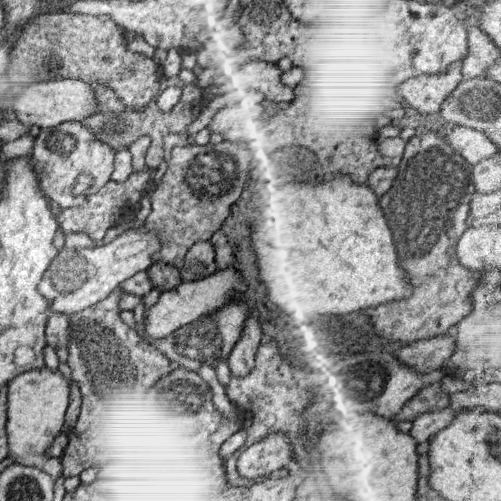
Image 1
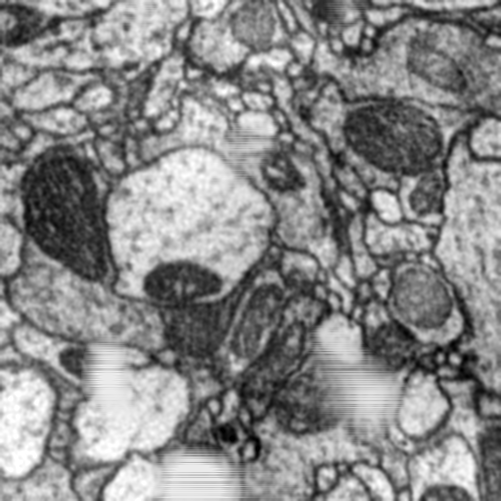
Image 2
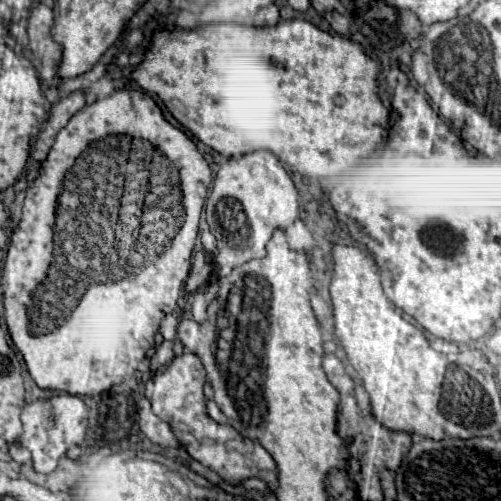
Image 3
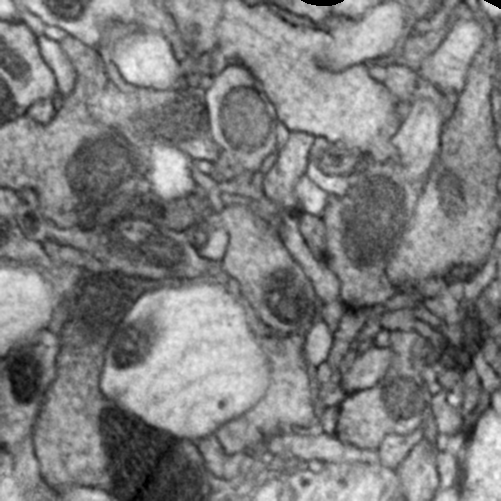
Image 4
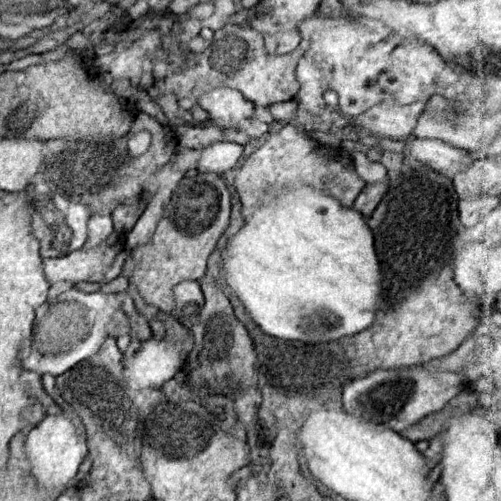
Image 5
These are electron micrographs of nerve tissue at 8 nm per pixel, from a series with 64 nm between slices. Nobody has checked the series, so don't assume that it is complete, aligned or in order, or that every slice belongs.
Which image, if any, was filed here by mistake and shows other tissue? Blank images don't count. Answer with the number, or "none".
3

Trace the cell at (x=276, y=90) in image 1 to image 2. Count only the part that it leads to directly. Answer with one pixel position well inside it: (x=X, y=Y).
(x=276, y=59)

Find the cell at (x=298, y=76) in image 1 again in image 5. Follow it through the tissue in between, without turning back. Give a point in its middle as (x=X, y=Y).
(x=287, y=112)

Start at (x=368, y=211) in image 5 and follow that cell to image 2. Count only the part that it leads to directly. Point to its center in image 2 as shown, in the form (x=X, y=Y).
(x=110, y=150)

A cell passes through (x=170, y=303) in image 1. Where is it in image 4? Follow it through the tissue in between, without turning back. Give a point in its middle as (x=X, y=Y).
(x=169, y=170)

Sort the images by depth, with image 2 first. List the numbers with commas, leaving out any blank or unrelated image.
2, 4, 5, 1

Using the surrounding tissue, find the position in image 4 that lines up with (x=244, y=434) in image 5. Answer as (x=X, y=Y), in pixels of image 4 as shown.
(x=65, y=227)

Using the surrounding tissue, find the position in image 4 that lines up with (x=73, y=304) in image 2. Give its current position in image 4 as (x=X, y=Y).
(x=70, y=418)

